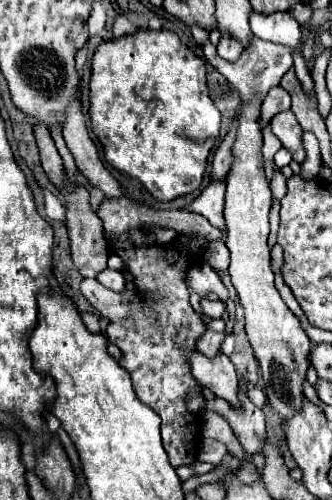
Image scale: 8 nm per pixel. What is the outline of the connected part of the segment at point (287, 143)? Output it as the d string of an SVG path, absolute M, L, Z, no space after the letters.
M281 111L271 119L271 129L273 133L279 137L279 141L283 143L283 147L293 155L293 159L297 163L303 163L307 153L303 149L303 141L301 141L301 127L295 119L295 115L291 111Z

